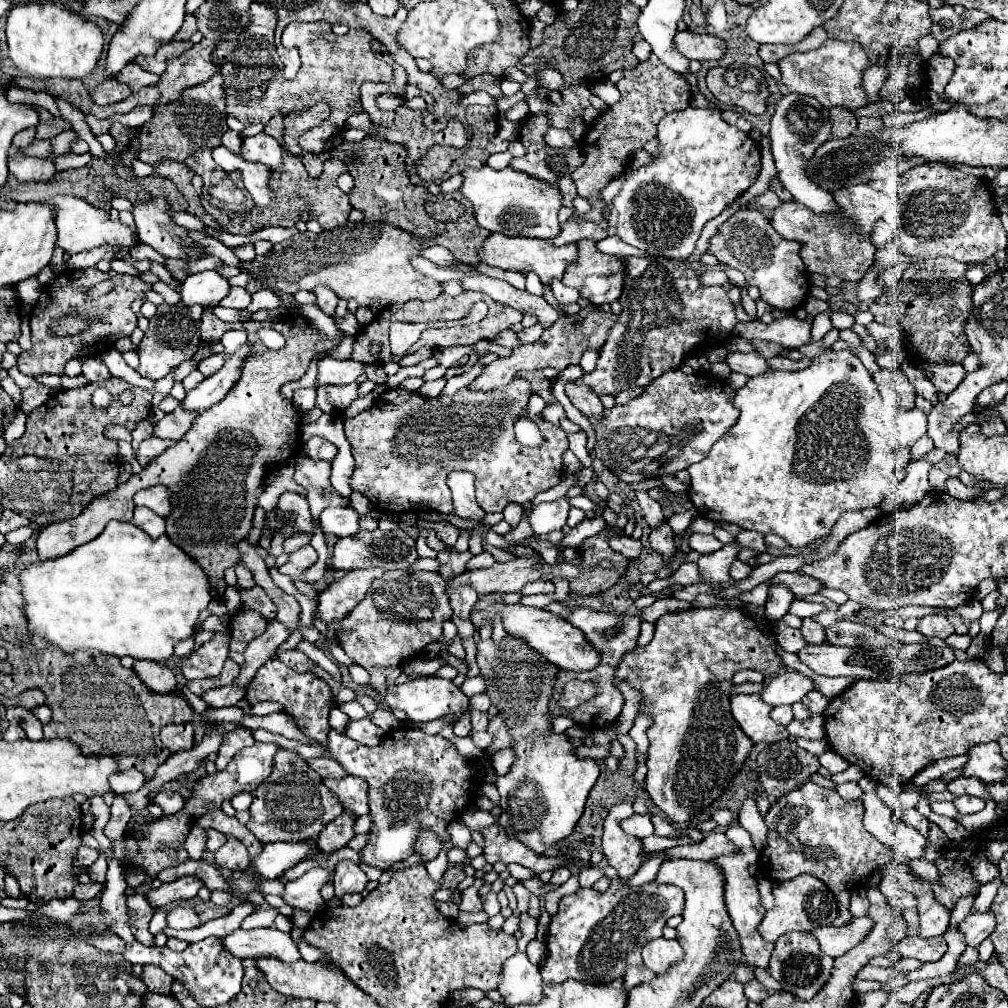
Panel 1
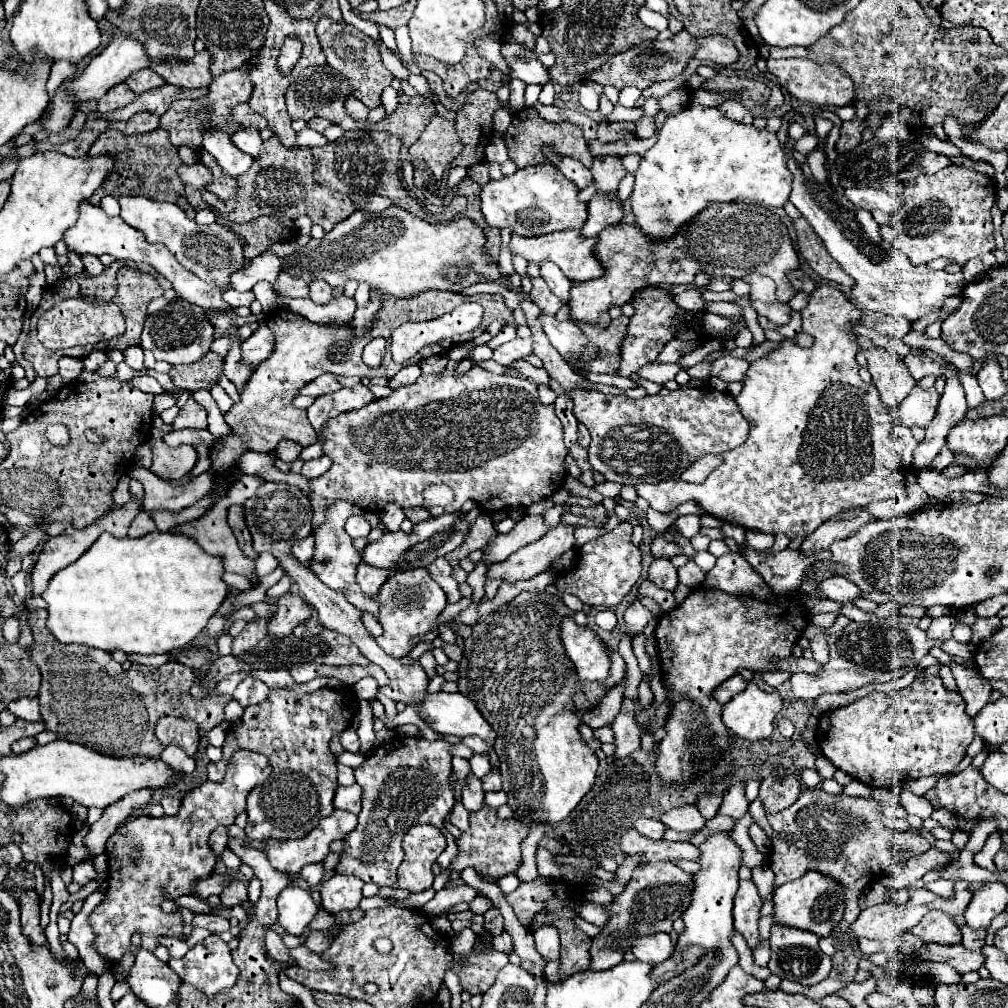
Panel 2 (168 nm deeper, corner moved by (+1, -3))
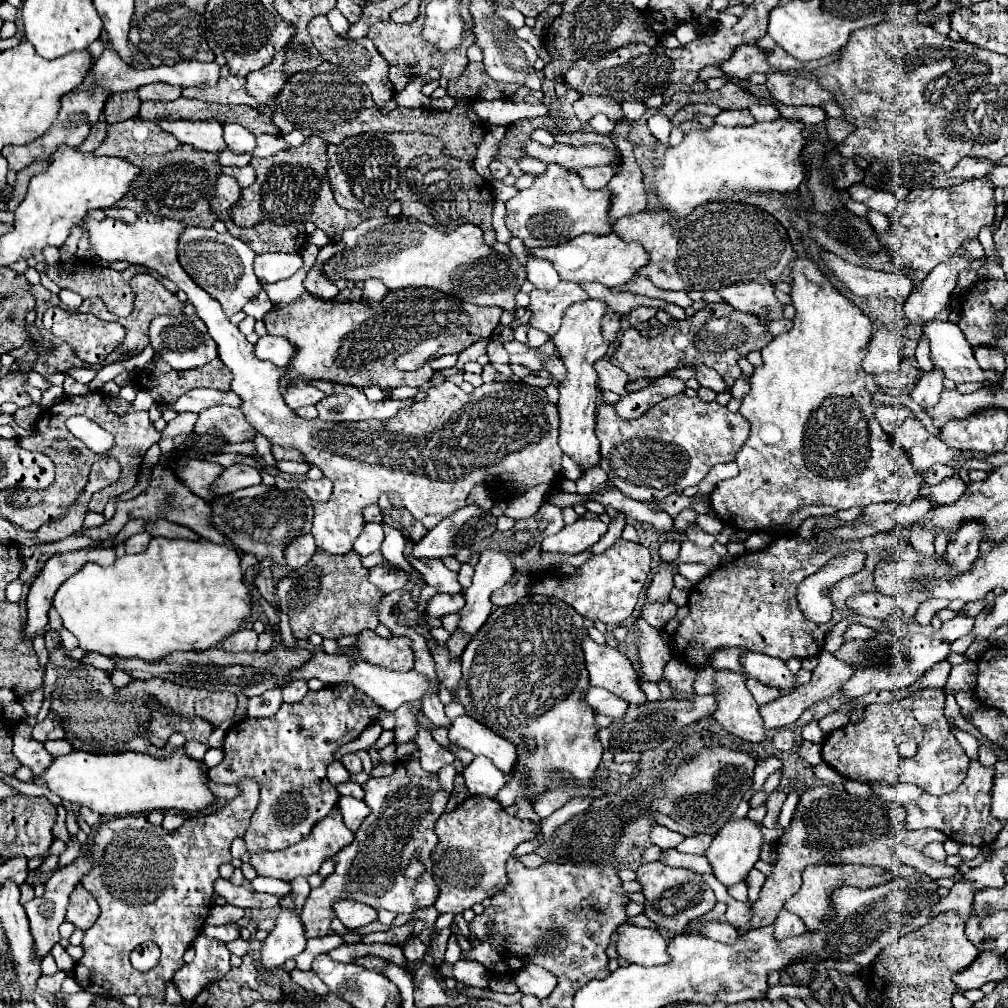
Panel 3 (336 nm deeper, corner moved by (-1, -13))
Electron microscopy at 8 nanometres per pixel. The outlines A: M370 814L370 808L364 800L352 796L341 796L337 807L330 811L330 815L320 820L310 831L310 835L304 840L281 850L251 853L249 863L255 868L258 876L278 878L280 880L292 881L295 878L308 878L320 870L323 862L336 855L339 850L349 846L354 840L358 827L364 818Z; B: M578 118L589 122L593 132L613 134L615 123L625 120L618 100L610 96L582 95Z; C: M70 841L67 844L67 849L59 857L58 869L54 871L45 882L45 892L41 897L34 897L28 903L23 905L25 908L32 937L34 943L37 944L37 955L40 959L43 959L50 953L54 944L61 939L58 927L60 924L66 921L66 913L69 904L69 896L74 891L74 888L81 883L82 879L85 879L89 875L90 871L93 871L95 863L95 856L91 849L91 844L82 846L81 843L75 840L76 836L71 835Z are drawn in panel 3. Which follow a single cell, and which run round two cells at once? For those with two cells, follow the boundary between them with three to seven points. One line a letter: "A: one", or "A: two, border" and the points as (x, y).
A: two, border (337, 806), (343, 823), (354, 833)
B: two, border (589, 121), (596, 113), (600, 112), (614, 123)
C: two, border (83, 847), (68, 865), (58, 869)

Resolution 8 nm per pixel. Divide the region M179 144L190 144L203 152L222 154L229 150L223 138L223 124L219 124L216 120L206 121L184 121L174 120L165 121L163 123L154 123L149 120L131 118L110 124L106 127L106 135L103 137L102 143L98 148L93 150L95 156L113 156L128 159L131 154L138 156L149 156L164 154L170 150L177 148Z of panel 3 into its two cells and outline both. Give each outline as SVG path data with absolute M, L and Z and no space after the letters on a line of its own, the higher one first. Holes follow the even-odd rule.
M135 117L107 125L106 135L93 154L124 159L128 159L131 154L146 157L164 154L179 144L176 137L166 132L159 123Z
M174 120L159 123L166 132L176 137L181 144L190 144L203 152L222 154L229 150L223 138L223 124L216 120Z

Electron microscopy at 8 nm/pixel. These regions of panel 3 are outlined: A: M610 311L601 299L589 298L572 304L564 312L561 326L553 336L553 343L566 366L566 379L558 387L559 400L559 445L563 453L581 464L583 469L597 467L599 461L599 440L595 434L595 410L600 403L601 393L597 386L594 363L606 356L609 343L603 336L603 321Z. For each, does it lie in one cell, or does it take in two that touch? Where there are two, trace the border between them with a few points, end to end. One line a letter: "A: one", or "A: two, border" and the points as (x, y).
A: one

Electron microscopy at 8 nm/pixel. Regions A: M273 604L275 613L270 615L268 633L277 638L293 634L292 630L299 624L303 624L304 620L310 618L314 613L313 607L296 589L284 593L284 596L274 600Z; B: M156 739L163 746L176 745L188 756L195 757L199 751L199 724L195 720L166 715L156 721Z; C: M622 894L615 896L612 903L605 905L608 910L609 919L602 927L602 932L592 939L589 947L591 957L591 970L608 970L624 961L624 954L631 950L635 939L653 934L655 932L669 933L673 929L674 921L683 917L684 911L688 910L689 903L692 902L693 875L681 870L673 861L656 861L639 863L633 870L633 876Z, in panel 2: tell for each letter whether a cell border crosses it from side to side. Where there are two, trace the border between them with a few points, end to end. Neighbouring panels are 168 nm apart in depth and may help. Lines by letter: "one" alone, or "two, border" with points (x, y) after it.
A: one
B: one
C: one

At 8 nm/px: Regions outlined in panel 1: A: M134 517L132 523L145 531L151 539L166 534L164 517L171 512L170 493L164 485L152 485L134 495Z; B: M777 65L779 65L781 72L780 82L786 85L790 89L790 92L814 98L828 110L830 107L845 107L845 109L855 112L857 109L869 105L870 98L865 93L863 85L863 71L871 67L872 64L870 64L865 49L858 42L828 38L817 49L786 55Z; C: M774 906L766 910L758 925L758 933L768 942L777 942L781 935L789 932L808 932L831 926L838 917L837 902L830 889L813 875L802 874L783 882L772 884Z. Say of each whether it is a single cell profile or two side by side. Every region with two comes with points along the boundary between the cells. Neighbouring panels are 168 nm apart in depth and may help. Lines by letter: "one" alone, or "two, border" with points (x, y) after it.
A: two, border (135, 507), (144, 506), (163, 518)
B: one
C: one

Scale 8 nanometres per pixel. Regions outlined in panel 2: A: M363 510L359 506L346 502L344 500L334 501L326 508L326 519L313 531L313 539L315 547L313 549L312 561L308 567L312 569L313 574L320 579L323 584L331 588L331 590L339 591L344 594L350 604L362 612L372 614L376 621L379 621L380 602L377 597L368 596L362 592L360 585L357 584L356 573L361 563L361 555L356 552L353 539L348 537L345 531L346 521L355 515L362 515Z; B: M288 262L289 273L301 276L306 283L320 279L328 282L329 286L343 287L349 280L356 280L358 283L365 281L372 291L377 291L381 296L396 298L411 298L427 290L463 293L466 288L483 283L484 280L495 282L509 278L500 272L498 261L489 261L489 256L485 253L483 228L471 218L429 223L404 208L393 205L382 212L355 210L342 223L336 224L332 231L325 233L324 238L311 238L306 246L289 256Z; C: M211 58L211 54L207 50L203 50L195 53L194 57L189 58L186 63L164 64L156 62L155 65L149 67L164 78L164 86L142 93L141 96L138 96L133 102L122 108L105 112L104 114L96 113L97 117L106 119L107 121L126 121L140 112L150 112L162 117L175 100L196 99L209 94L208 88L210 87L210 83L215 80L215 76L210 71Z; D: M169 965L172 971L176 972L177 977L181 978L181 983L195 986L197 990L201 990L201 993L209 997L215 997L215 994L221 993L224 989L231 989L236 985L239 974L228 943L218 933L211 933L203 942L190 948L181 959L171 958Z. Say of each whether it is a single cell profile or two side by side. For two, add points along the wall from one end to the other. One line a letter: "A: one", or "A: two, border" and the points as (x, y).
A: one
B: one
C: two, border (165, 83), (185, 88), (201, 86), (207, 88)
D: one

